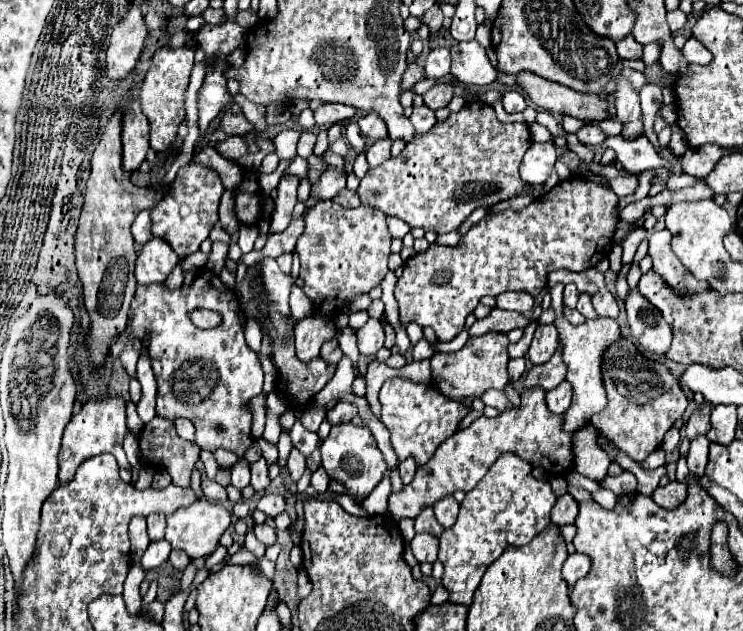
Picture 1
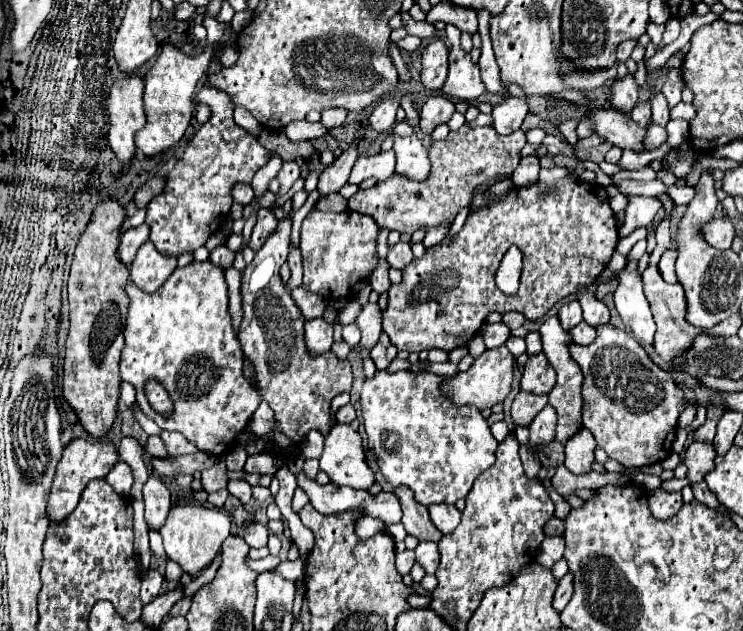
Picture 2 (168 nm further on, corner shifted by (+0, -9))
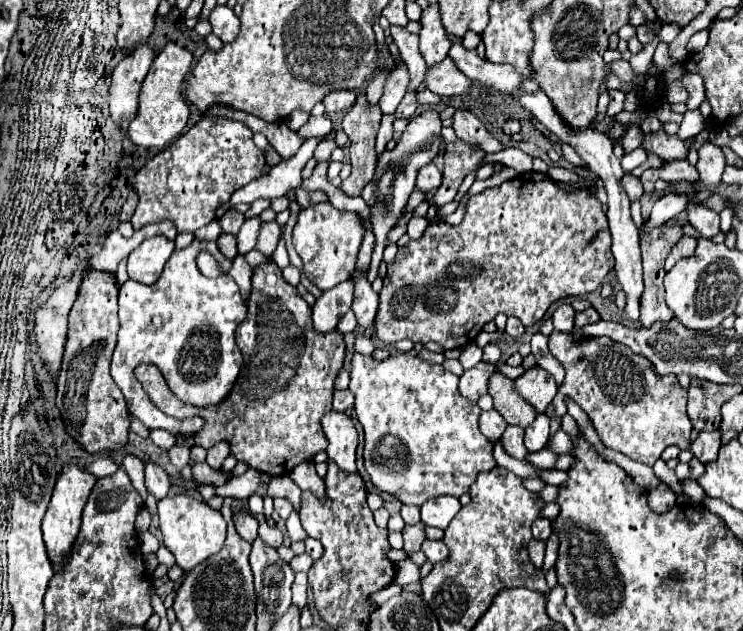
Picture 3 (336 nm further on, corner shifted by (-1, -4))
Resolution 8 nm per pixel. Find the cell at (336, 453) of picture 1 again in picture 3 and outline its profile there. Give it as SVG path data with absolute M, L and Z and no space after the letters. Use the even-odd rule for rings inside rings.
M328 412L322 418L322 428L328 438L328 460L334 462L340 470L354 474L356 472L356 446L358 432L352 420L340 412Z

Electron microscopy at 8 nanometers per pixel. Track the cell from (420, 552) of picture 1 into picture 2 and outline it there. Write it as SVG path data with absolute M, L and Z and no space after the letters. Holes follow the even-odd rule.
M419 543L415 549L417 555L417 563L427 571L427 573L435 573L437 565L439 565L439 549L437 543Z

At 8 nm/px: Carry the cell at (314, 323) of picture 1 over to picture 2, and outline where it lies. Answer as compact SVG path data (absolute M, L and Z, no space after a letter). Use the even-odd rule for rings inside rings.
M325 319L305 321L305 343L311 355L321 355L333 345L333 325Z

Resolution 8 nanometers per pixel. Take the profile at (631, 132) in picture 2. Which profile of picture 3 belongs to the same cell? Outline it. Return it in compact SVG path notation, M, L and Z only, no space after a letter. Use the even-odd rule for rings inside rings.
M658 130L656 134L644 134L642 148L648 152L654 152L664 162L686 158L688 146L684 140L678 140L676 136L668 136L664 130Z

